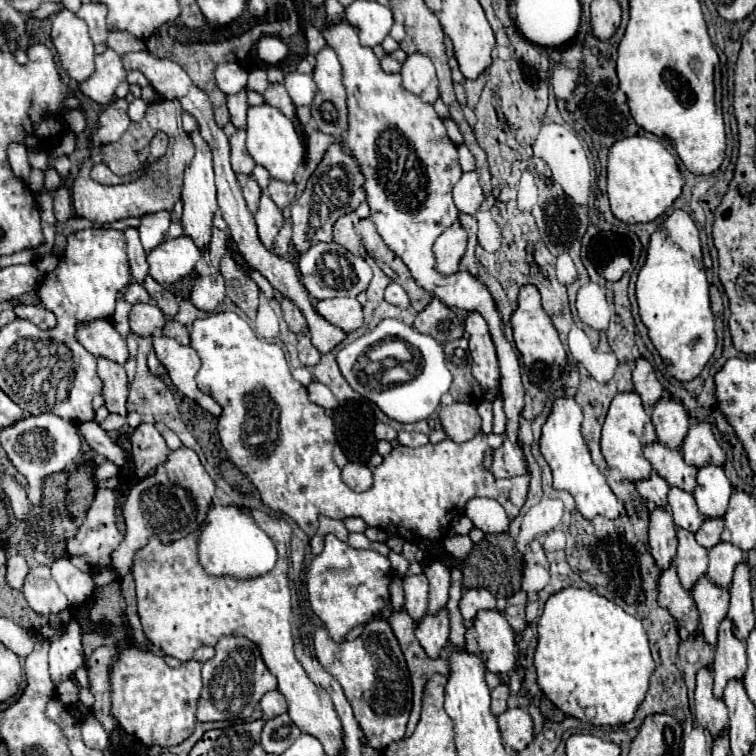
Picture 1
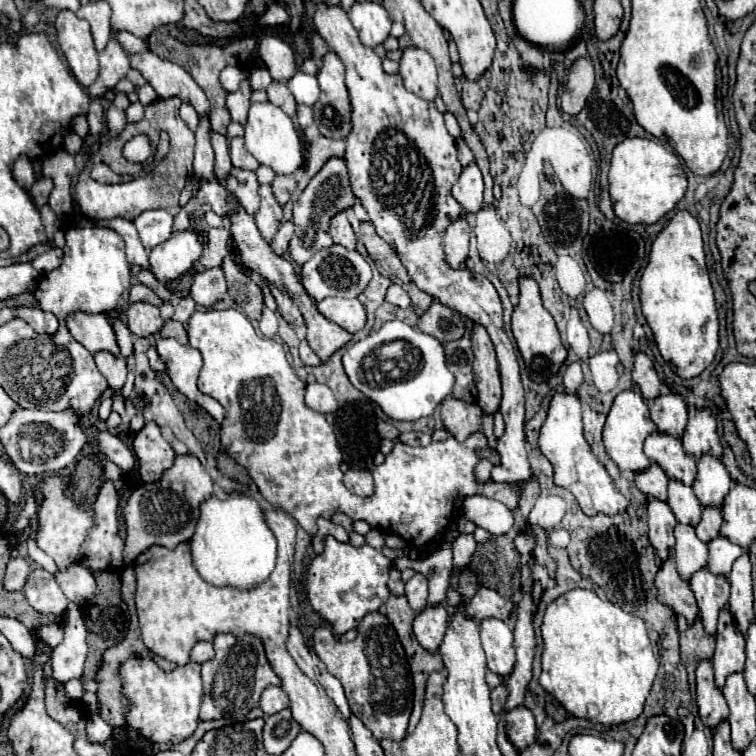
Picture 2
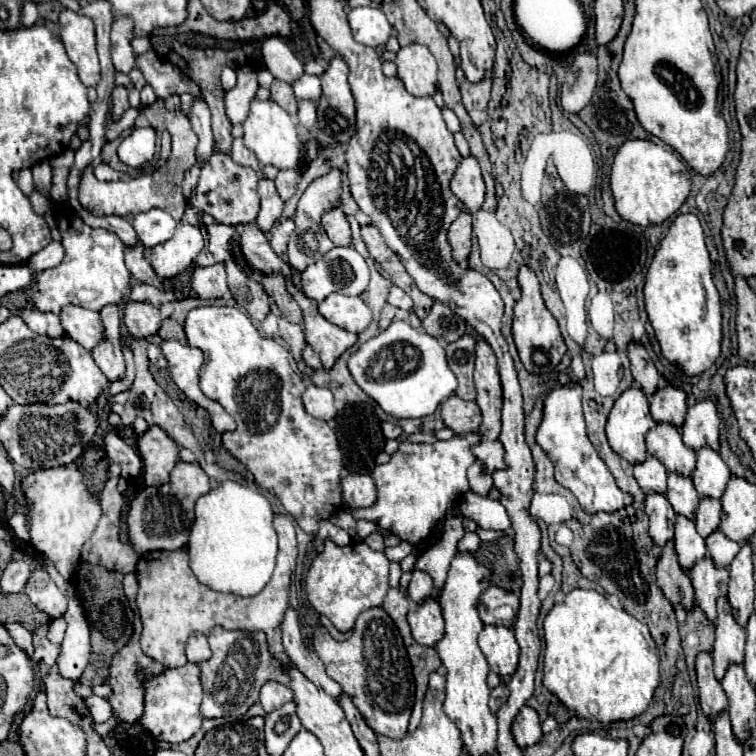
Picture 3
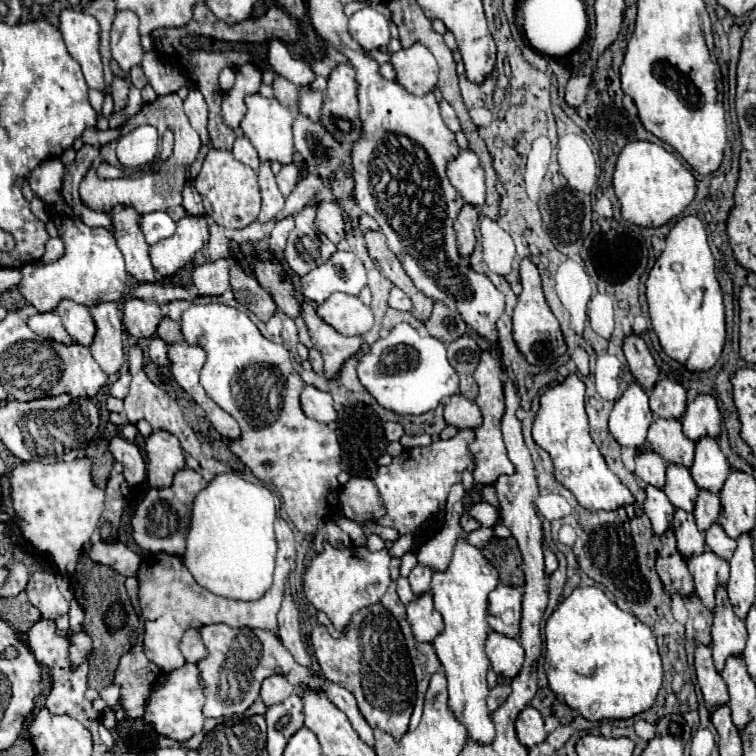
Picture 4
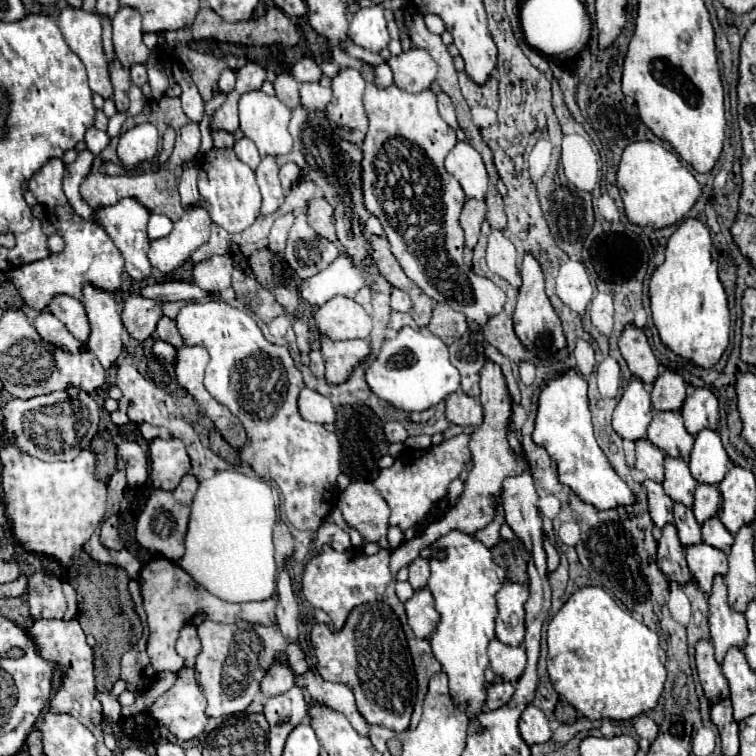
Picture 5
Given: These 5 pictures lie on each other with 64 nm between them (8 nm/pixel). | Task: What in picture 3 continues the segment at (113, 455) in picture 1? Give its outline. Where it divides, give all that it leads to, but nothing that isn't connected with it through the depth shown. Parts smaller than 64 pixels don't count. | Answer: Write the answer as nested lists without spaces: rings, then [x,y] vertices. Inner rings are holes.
[[[114,432],[106,434],[106,438],[104,438],[104,450],[106,450],[110,462],[120,464],[122,478],[130,480],[130,478],[136,478],[140,474],[142,462],[140,462],[138,452],[132,446],[128,446],[118,434],[114,434]]]

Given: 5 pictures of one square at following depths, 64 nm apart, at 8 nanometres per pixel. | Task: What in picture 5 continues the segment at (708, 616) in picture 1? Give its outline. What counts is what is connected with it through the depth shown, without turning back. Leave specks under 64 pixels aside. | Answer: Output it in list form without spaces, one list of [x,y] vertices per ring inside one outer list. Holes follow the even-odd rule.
[[[696,544],[696,546],[686,548],[686,560],[688,560],[688,568],[692,572],[692,578],[696,580],[696,584],[708,598],[712,592],[714,576],[718,576],[718,574],[726,576],[726,572],[728,572],[726,554],[708,544]]]

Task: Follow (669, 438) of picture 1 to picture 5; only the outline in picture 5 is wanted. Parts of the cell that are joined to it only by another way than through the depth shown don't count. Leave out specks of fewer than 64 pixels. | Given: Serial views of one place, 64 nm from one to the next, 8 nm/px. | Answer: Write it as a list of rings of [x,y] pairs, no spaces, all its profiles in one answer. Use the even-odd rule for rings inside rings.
[[[670,370],[662,372],[652,386],[650,398],[652,398],[652,408],[656,412],[680,410],[686,400],[686,384],[682,376]]]

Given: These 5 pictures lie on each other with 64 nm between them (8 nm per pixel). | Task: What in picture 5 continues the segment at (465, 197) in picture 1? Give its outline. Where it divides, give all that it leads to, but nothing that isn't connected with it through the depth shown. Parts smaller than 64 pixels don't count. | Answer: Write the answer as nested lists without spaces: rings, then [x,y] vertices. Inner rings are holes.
[[[458,142],[448,154],[446,172],[460,182],[466,198],[484,200],[488,174],[480,154],[468,142]]]

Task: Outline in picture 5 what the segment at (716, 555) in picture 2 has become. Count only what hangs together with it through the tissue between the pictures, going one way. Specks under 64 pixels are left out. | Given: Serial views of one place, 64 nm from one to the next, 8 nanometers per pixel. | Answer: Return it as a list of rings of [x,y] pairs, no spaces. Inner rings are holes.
[[[712,518],[702,526],[702,536],[708,546],[718,548],[724,554],[728,554],[728,550],[732,548],[732,542],[734,542],[734,536],[724,528],[724,524],[718,518]]]

